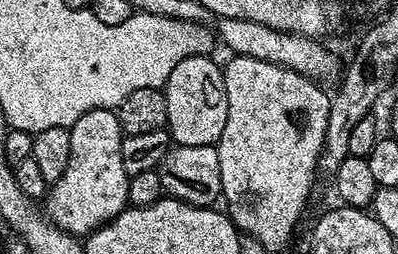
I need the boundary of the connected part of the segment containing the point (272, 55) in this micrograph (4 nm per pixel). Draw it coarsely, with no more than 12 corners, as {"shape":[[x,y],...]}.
{"shape":[[221,17],[231,54],[284,66],[312,80],[339,76],[319,38]]}

